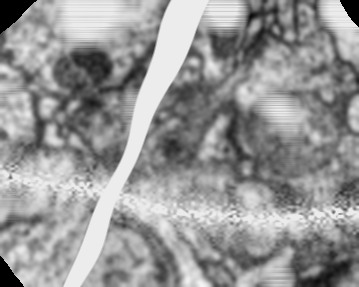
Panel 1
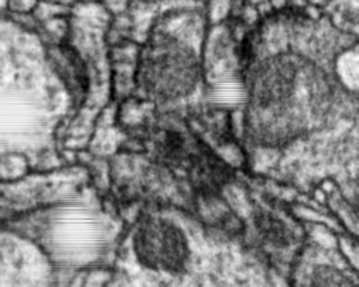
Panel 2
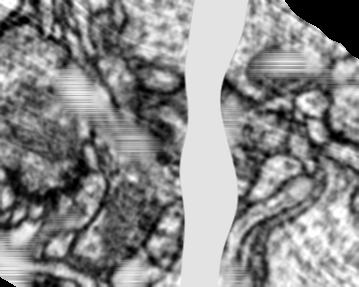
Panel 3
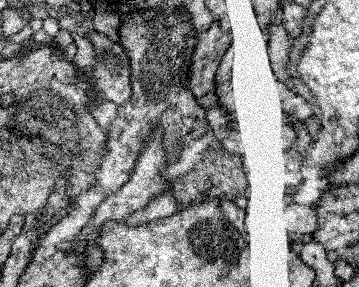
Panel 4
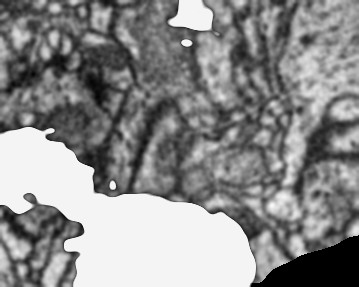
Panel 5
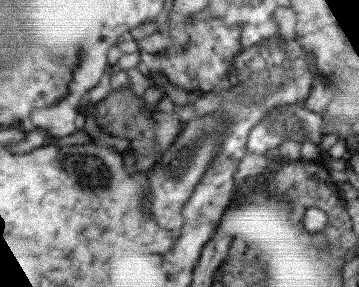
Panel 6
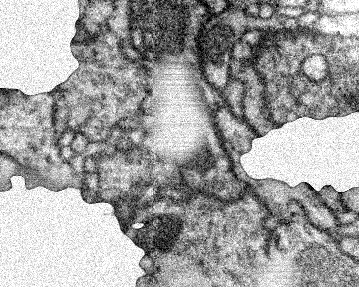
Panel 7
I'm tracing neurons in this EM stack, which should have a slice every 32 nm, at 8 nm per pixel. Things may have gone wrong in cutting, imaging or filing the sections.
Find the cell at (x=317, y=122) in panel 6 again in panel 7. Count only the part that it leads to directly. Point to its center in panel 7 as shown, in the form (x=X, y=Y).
(x=221, y=32)

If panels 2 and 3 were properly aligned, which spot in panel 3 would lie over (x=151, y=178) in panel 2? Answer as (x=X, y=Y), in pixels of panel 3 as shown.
(x=243, y=119)

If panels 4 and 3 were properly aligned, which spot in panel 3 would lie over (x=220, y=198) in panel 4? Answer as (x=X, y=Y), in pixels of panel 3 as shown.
(x=261, y=110)

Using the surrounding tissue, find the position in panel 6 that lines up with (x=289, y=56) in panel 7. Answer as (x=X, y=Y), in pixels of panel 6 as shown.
(x=310, y=194)

